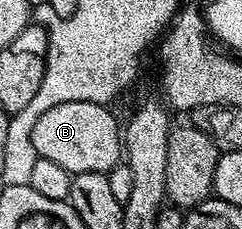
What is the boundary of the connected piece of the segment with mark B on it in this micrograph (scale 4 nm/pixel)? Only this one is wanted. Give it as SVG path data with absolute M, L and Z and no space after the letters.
M69 102L68 104L56 104L36 120L36 128L32 128L32 148L36 148L39 158L52 160L60 164L70 175L83 174L84 172L96 172L106 174L112 167L119 165L124 154L124 134L120 129L120 122L114 119L109 105L101 106L95 102Z

